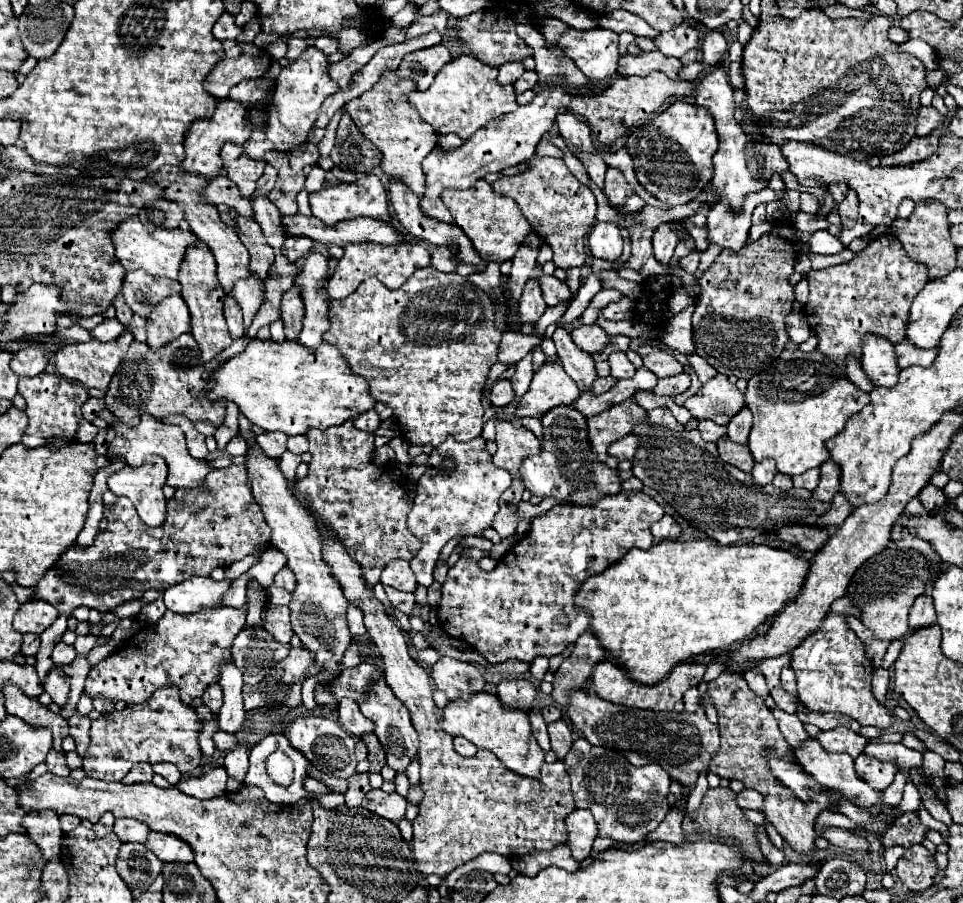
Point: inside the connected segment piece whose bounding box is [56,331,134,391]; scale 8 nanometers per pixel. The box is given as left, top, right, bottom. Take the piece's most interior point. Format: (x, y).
(92, 364)

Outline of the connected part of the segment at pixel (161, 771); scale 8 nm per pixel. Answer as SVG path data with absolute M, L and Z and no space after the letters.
M160 763L160 765L154 765L152 769L154 769L156 775L162 775L170 785L176 785L182 779L182 773L170 763Z

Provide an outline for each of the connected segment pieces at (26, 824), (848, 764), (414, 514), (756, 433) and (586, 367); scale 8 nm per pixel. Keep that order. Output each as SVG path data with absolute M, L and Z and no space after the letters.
M54 811L27 813L22 819L24 831L36 841L48 861L60 859L60 841L62 829L58 823L58 815Z
M808 737L804 743L800 743L800 745L794 749L794 753L796 753L796 759L800 761L800 765L802 765L820 785L838 787L838 789L844 793L844 797L846 797L848 801L856 803L858 807L868 807L868 809L870 809L870 807L876 807L876 805L882 803L882 793L880 793L880 791L874 791L868 783L864 783L864 781L856 775L856 771L854 771L854 761L852 761L850 755L846 755L846 753L830 753L830 751L826 751L826 749L818 743L818 739L814 739L814 737Z
M448 437L442 445L434 447L428 459L428 469L416 485L416 497L412 511L408 515L410 531L422 541L420 551L410 561L410 567L422 587L434 583L432 569L440 557L442 547L462 535L480 535L490 527L498 511L498 499L510 487L510 473L506 469L494 467L492 455L486 451L486 441L476 437L466 443L458 443Z
M818 349L802 353L788 351L772 363L772 367L748 381L746 405L754 415L748 447L756 461L772 457L784 475L800 475L812 467L820 467L828 457L826 441L844 429L846 417L856 415L870 403L870 395L858 389L846 373Z
M562 327L555 330L552 339L554 339L556 353L566 373L576 382L579 390L589 393L589 388L598 377L594 359L590 354L581 351L569 334Z

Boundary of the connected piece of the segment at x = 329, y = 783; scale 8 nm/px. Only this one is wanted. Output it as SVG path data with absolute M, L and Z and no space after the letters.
M308 763L308 777L324 783L332 793L346 793L346 789L348 789L348 781L346 779L334 777L334 775L328 775L328 773L322 773L312 763Z

